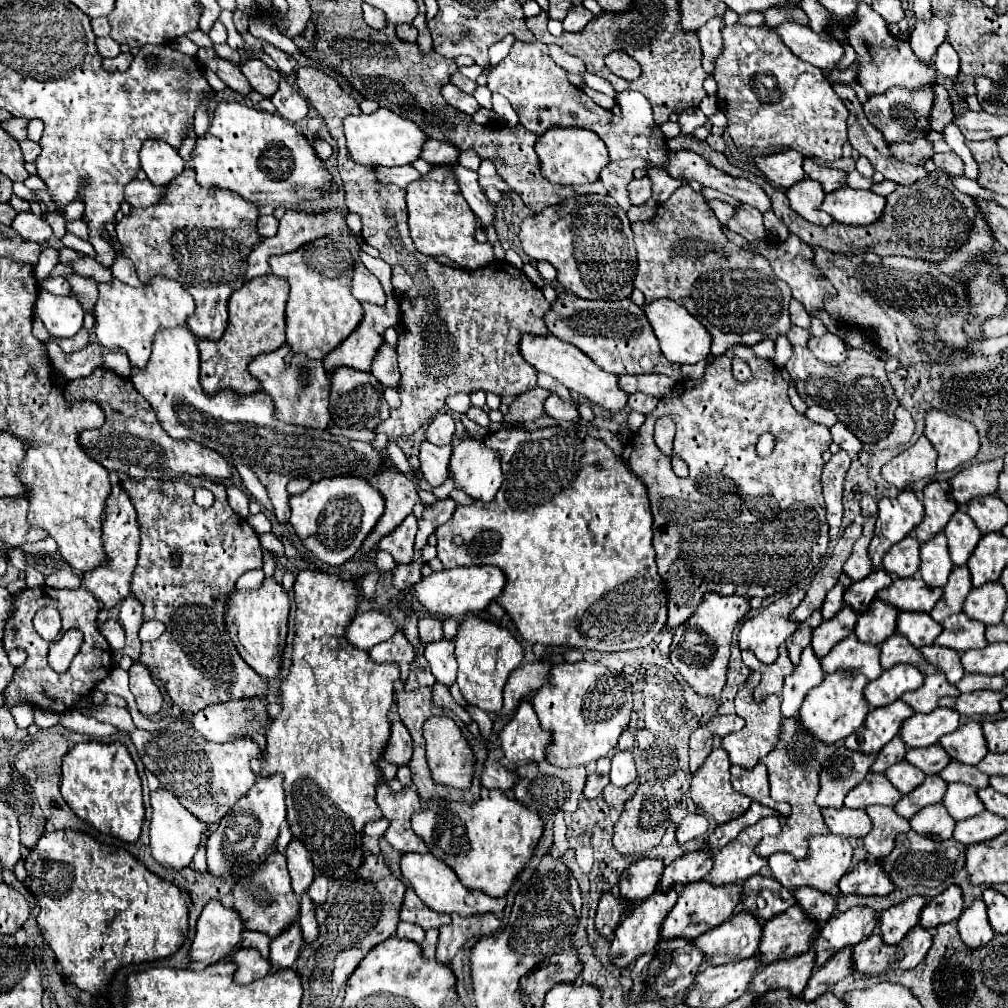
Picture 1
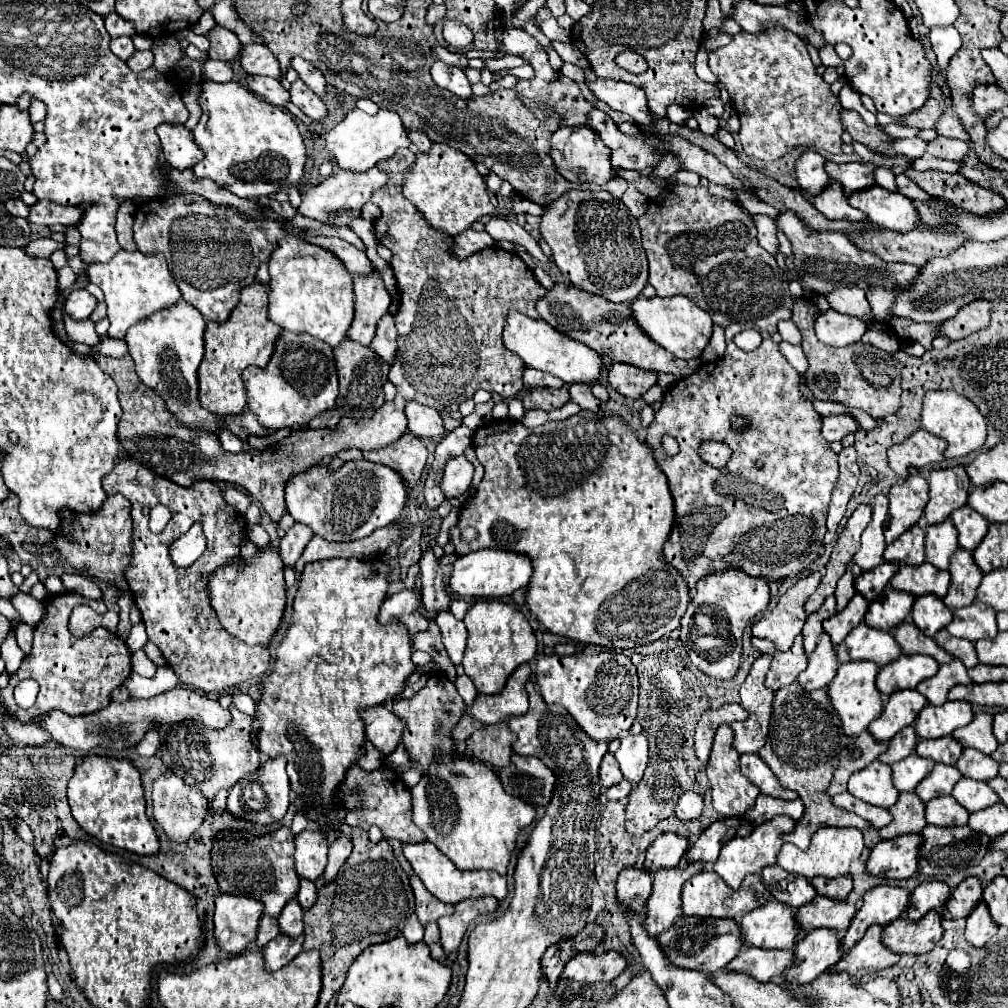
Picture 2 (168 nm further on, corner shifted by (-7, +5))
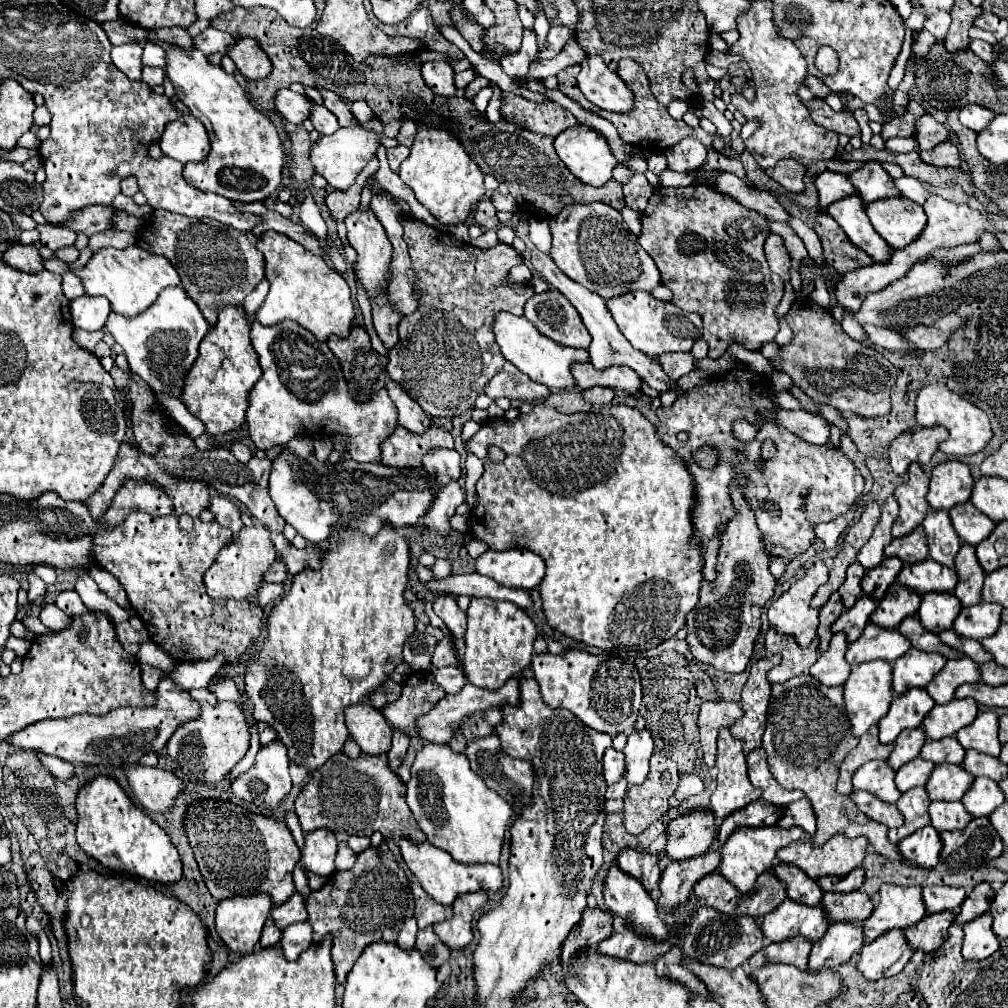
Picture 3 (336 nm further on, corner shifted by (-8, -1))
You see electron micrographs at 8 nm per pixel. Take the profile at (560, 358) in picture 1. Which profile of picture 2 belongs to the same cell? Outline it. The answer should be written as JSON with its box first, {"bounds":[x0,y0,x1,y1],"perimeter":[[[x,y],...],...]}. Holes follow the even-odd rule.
{"bounds":[503,312,607,384],"perimeter":[[[511,312],[507,318],[507,326],[503,330],[503,344],[507,350],[521,356],[521,360],[529,368],[537,368],[543,372],[549,372],[553,376],[559,376],[567,384],[583,382],[583,384],[595,384],[601,382],[607,374],[603,360],[599,354],[595,354],[589,346],[583,346],[581,342],[575,342],[573,338],[567,338],[565,334],[559,334],[555,328],[551,328],[543,320],[533,320],[525,314]]]}

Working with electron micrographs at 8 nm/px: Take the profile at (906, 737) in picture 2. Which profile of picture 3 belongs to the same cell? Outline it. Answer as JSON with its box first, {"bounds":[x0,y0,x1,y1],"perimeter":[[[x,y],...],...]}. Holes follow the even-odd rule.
{"bounds":[888,728,926,770],"perimeter":[[[914,728],[914,730],[902,730],[900,736],[896,738],[896,746],[894,746],[894,752],[890,754],[888,758],[888,764],[898,770],[900,766],[904,766],[906,762],[914,760],[922,746],[926,744],[926,734],[924,734],[924,728]]]}

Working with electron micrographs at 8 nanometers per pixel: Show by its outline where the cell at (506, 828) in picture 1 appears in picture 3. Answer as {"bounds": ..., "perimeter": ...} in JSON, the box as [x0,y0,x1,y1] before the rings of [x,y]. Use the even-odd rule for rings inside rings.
{"bounds":[406,742,512,864],"perimeter":[[[426,742],[414,758],[410,768],[410,782],[406,784],[406,802],[428,836],[428,842],[450,852],[462,864],[490,862],[498,864],[500,848],[508,824],[512,822],[512,808],[492,792],[478,774],[470,770],[464,754],[452,752],[448,744]]]}

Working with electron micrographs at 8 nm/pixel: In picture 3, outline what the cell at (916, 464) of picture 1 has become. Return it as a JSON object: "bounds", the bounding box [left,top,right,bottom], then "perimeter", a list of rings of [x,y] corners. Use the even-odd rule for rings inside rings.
{"bounds":[888,428,948,476],"perimeter":[[[916,428],[912,432],[900,434],[896,440],[892,440],[888,454],[890,454],[890,466],[898,476],[904,476],[908,472],[908,466],[912,462],[926,464],[930,462],[932,454],[938,450],[940,442],[948,438],[946,428]]]}

